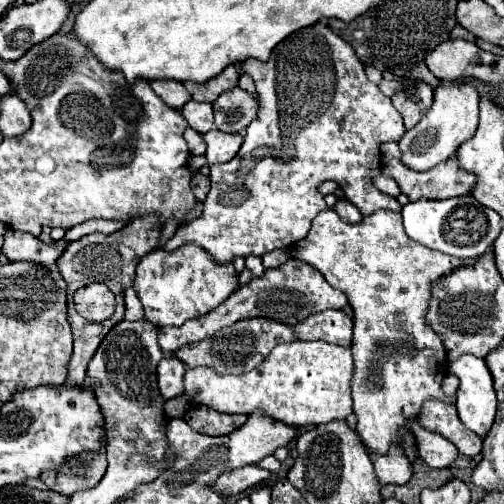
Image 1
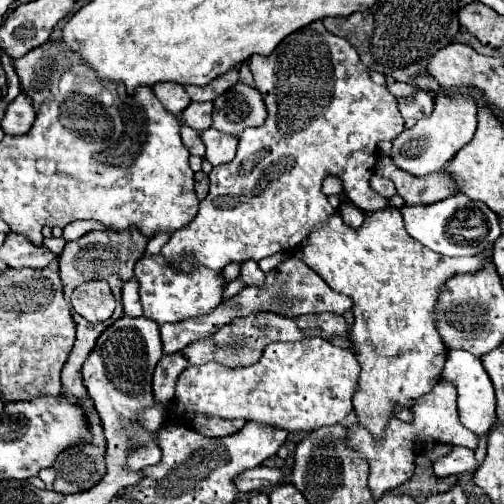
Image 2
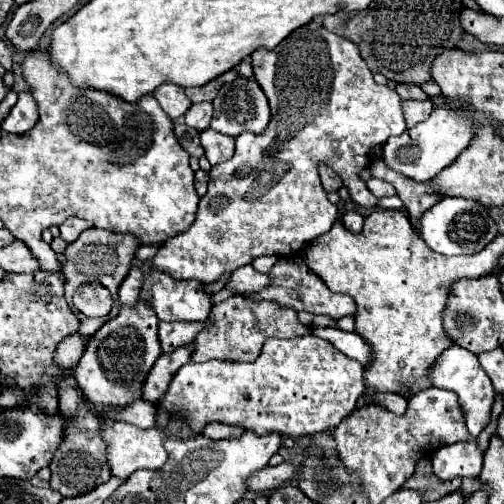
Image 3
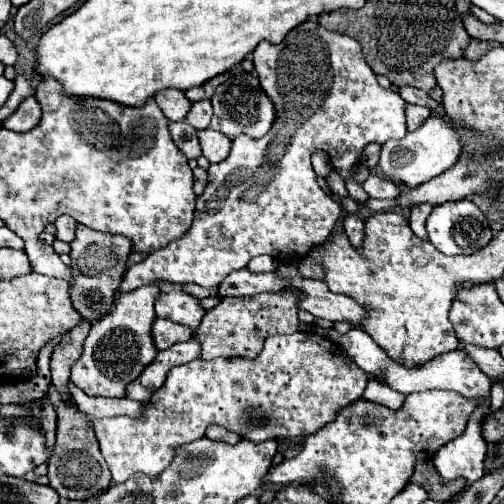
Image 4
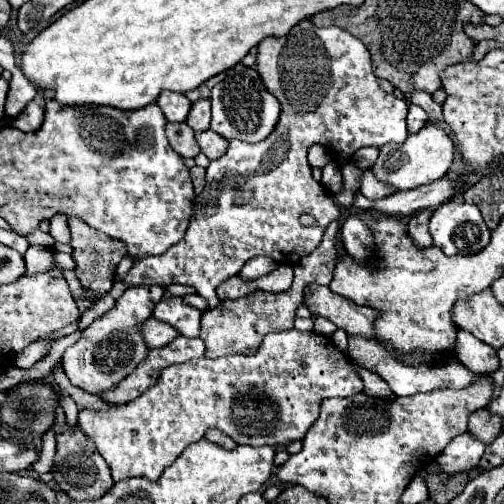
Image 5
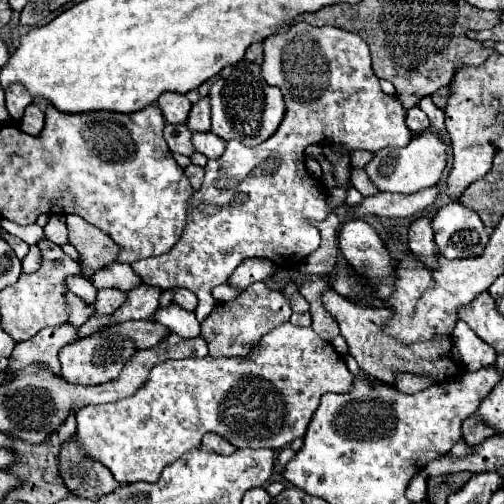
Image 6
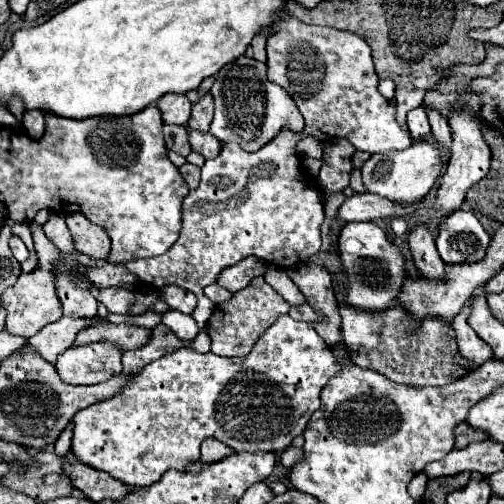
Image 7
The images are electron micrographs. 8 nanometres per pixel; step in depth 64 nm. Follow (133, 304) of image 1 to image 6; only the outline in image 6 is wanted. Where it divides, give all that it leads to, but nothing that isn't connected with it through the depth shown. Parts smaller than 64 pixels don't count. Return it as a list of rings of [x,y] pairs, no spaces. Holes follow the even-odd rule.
[[[302,20],[294,22],[288,32],[268,36],[264,40],[264,62],[262,76],[268,84],[278,86],[288,102],[288,116],[280,124],[278,132],[270,136],[264,144],[256,148],[246,148],[238,140],[230,140],[220,158],[208,160],[204,166],[204,184],[192,196],[188,210],[186,228],[174,248],[162,256],[146,258],[134,262],[134,272],[144,284],[168,290],[170,286],[188,288],[198,296],[196,318],[202,322],[204,316],[212,312],[216,300],[210,290],[224,284],[234,268],[246,258],[266,258],[282,270],[292,270],[302,264],[302,260],[320,246],[320,232],[314,224],[328,216],[326,188],[320,180],[310,178],[306,166],[300,168],[304,160],[304,148],[312,142],[338,142],[348,150],[356,148],[386,148],[386,146],[406,146],[412,140],[412,132],[404,124],[404,110],[396,96],[386,96],[380,90],[378,78],[370,64],[368,44],[354,32],[336,26],[310,26]]]

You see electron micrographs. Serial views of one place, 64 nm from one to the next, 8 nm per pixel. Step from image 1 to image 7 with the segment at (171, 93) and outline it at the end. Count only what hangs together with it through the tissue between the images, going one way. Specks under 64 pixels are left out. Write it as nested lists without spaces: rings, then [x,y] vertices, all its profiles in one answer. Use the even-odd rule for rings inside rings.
[[[164,94],[158,100],[158,108],[162,112],[162,118],[166,124],[186,126],[190,120],[190,100],[184,94]]]

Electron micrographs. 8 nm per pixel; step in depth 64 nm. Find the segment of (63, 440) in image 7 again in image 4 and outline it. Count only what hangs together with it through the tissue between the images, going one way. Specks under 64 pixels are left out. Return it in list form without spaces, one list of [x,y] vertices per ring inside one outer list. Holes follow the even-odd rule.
[[[82,320],[74,330],[70,330],[70,334],[66,338],[62,338],[54,352],[52,352],[52,360],[50,360],[50,368],[52,368],[52,384],[58,388],[58,394],[64,402],[72,404],[72,398],[66,384],[68,384],[68,378],[70,378],[70,364],[76,356],[80,356],[80,344],[84,340],[84,336],[88,334],[88,328],[90,328],[90,322],[88,320]]]

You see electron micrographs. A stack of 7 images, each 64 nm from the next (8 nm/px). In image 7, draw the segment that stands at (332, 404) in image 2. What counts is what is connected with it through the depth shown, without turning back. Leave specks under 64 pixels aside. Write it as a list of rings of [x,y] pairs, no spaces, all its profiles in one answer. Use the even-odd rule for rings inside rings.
[[[278,316],[244,358],[220,358],[212,352],[198,354],[184,346],[172,354],[146,364],[138,374],[124,382],[124,388],[112,398],[100,400],[74,414],[72,454],[90,468],[102,470],[126,486],[146,488],[156,484],[166,470],[188,470],[200,458],[200,444],[206,438],[216,438],[234,452],[268,450],[282,454],[290,442],[304,432],[310,416],[320,408],[320,390],[330,376],[338,372],[332,360],[332,348],[316,334],[310,322]]]

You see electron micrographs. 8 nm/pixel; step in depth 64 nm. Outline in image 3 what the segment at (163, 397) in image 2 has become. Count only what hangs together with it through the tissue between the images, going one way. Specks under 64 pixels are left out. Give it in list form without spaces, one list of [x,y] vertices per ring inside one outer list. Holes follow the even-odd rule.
[[[180,346],[176,348],[174,352],[168,352],[168,354],[162,354],[152,370],[148,372],[148,378],[144,380],[142,384],[142,400],[148,400],[148,402],[156,402],[160,400],[160,394],[166,392],[174,372],[188,364],[192,360],[192,346]]]

